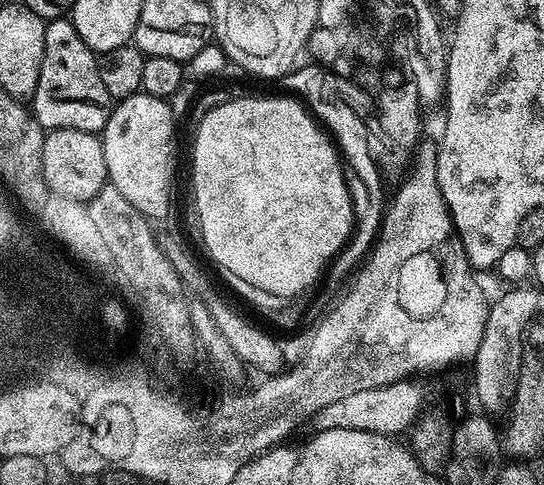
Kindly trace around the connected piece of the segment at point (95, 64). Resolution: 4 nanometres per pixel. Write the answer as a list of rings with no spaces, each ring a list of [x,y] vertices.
[[[69,18],[47,20],[45,30],[45,58],[41,58],[41,78],[37,90],[29,101],[35,121],[44,130],[64,128],[102,133],[111,116],[113,101],[105,82],[101,82],[99,56],[85,42]]]

